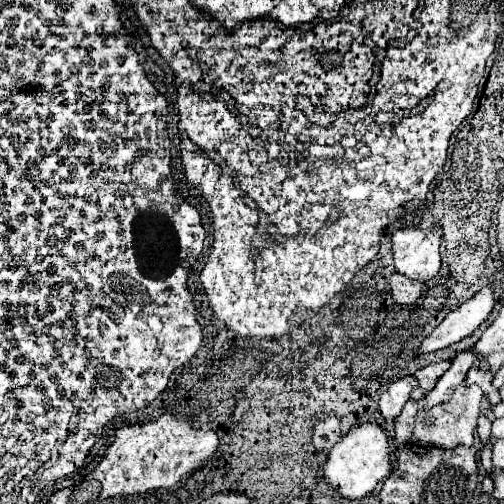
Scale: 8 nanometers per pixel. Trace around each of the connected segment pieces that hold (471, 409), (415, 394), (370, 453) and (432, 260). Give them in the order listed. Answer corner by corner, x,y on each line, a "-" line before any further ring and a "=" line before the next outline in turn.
461,382
461,386
457,386
457,390
451,394
449,400
433,408
421,408
417,412
413,424
413,442
421,446
437,446
437,448
453,448
459,444
471,446
477,428
481,398
483,398
483,390
479,386
467,386
465,382
=
435,362
435,364
429,364
429,366
421,368
421,370
417,370
417,372
415,372
415,378
417,378
419,386
411,392
411,398
413,398
413,400
425,398
425,394
431,392
431,390
435,388
437,380
449,370
449,366
451,366
449,362
=
369,422
353,426
349,434
345,434
331,448
323,470
327,482
345,498
363,498
369,492
373,492
377,482
385,480
393,470
391,456
389,456
389,442
383,428
379,424
369,424
=
397,230
393,236
393,256
399,274
427,282
441,270
441,240
431,230

